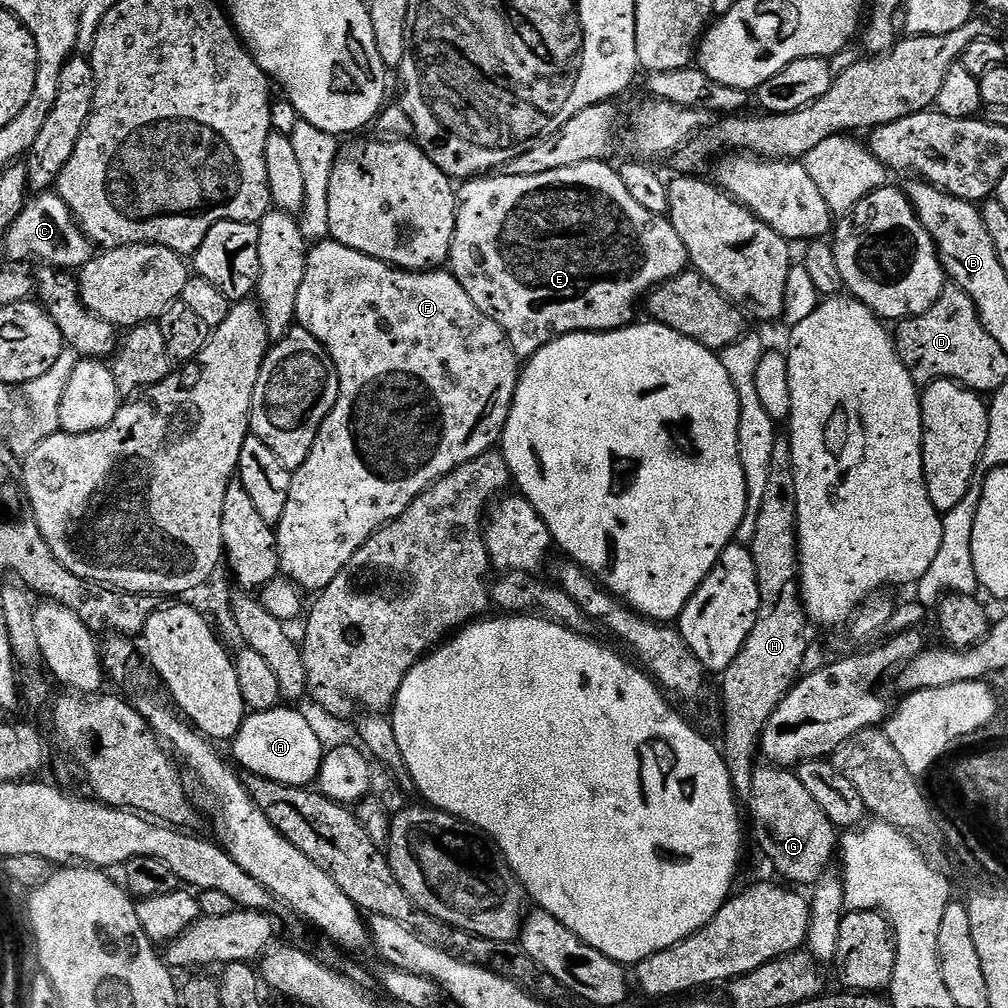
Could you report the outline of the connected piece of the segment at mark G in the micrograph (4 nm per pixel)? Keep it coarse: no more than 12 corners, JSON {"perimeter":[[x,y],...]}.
{"perimeter":[[795,771],[752,773],[752,824],[785,881],[815,885],[837,825]]}

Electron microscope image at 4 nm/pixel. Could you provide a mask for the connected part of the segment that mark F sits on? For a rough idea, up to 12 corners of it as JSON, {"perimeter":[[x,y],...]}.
{"perimeter":[[331,238],[296,324],[338,402],[292,472],[316,594],[501,443],[522,360],[451,271]]}

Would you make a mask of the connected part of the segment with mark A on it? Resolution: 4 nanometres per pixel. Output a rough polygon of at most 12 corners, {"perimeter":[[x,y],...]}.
{"perimeter":[[292,706],[249,711],[230,742],[253,776],[317,783],[326,744]]}

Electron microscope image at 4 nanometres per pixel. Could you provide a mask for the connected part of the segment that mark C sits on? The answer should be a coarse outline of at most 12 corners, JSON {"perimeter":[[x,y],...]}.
{"perimeter":[[55,191],[33,195],[2,238],[9,261],[79,270],[92,239]]}

